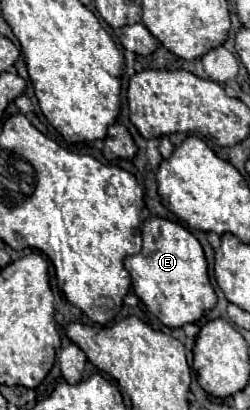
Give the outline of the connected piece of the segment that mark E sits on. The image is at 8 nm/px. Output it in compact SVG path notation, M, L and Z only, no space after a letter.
M164 218L144 222L142 240L142 250L124 260L124 268L132 276L134 294L144 302L148 312L168 328L198 322L206 310L216 306L216 294L208 280L208 264L200 242L178 222Z

